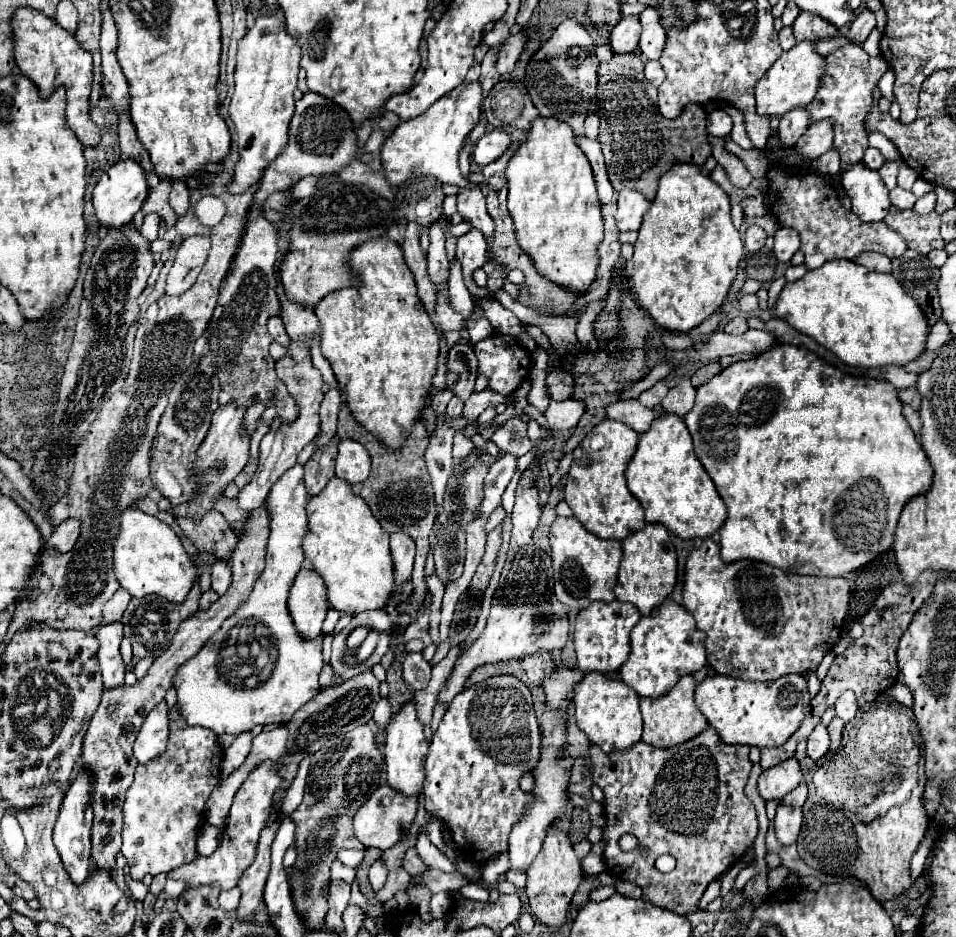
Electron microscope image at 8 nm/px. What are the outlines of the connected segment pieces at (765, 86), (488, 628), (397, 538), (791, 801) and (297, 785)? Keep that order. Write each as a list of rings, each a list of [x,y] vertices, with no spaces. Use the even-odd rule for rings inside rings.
[[[801,41],[793,49],[785,51],[775,65],[763,75],[761,81],[755,85],[755,99],[757,99],[757,113],[767,115],[767,117],[783,117],[787,111],[795,107],[805,107],[807,103],[813,101],[817,89],[819,89],[819,79],[825,71],[825,61],[821,55],[815,53],[813,41]]]
[[[523,471],[515,495],[513,507],[513,533],[507,553],[507,561],[501,573],[499,587],[491,601],[491,611],[481,637],[459,655],[445,687],[439,693],[439,703],[449,705],[457,693],[463,691],[465,681],[471,671],[485,663],[497,663],[505,659],[521,659],[533,655],[539,649],[557,651],[563,649],[569,637],[569,609],[555,599],[551,593],[551,557],[533,543],[533,531],[539,525],[541,507],[535,485],[531,483],[531,473]]]
[[[407,533],[391,535],[391,555],[395,561],[395,585],[411,579],[413,573],[413,557],[415,557],[415,541],[407,537]]]
[[[799,783],[797,789],[791,791],[791,793],[783,799],[783,803],[785,803],[785,805],[791,805],[791,807],[803,807],[805,799],[807,799],[807,785],[805,785],[805,783]]]
[[[307,755],[307,757],[303,759],[303,763],[299,765],[299,773],[297,773],[293,785],[291,785],[289,791],[287,791],[287,797],[285,797],[285,801],[283,801],[283,813],[285,813],[285,815],[291,813],[291,811],[295,811],[295,809],[299,807],[299,803],[301,803],[303,787],[305,787],[305,777],[307,777],[307,771],[309,771],[309,759],[311,759],[311,755]]]

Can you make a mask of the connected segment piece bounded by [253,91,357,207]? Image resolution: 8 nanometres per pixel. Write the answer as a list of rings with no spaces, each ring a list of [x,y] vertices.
[[[311,91],[303,93],[303,97],[299,101],[295,101],[295,113],[293,113],[293,119],[289,125],[287,149],[265,169],[259,191],[255,193],[253,207],[261,205],[267,199],[267,195],[287,189],[287,185],[297,183],[305,175],[319,177],[319,175],[337,173],[349,161],[355,159],[355,153],[357,153],[355,141],[357,141],[357,137],[355,137],[353,123],[339,105],[327,101],[323,95],[311,93]]]

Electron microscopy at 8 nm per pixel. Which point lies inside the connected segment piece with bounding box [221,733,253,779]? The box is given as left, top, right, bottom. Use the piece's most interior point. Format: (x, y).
(233, 757)

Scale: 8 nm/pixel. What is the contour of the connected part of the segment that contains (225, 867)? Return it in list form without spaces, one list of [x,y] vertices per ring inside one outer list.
[[[263,761],[255,771],[249,773],[247,781],[235,793],[235,799],[233,799],[233,805],[229,811],[229,821],[227,821],[227,827],[223,829],[223,839],[221,839],[219,849],[211,857],[199,855],[193,863],[171,871],[169,879],[185,881],[187,889],[193,889],[193,887],[199,887],[205,883],[213,883],[213,881],[217,881],[221,885],[221,889],[233,889],[237,885],[239,877],[243,875],[243,871],[255,859],[255,845],[257,845],[259,833],[271,813],[273,793],[279,789],[279,785],[281,785],[281,777],[277,775],[277,765],[273,761]]]

